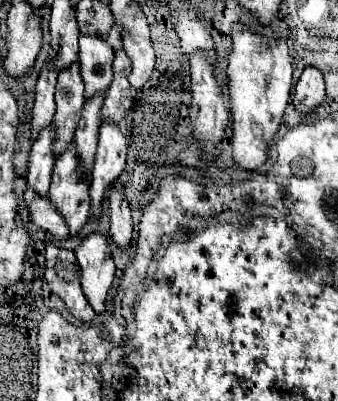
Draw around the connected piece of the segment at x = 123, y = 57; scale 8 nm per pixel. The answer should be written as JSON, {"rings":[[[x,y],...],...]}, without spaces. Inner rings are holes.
{"rings":[[[124,48],[116,50],[112,68],[114,68],[114,80],[106,92],[106,100],[102,106],[102,120],[110,118],[114,122],[120,122],[124,118],[124,114],[128,112],[128,108],[132,106],[134,96],[136,96],[136,90],[128,82],[128,74],[132,70],[132,60],[124,52]]]}

